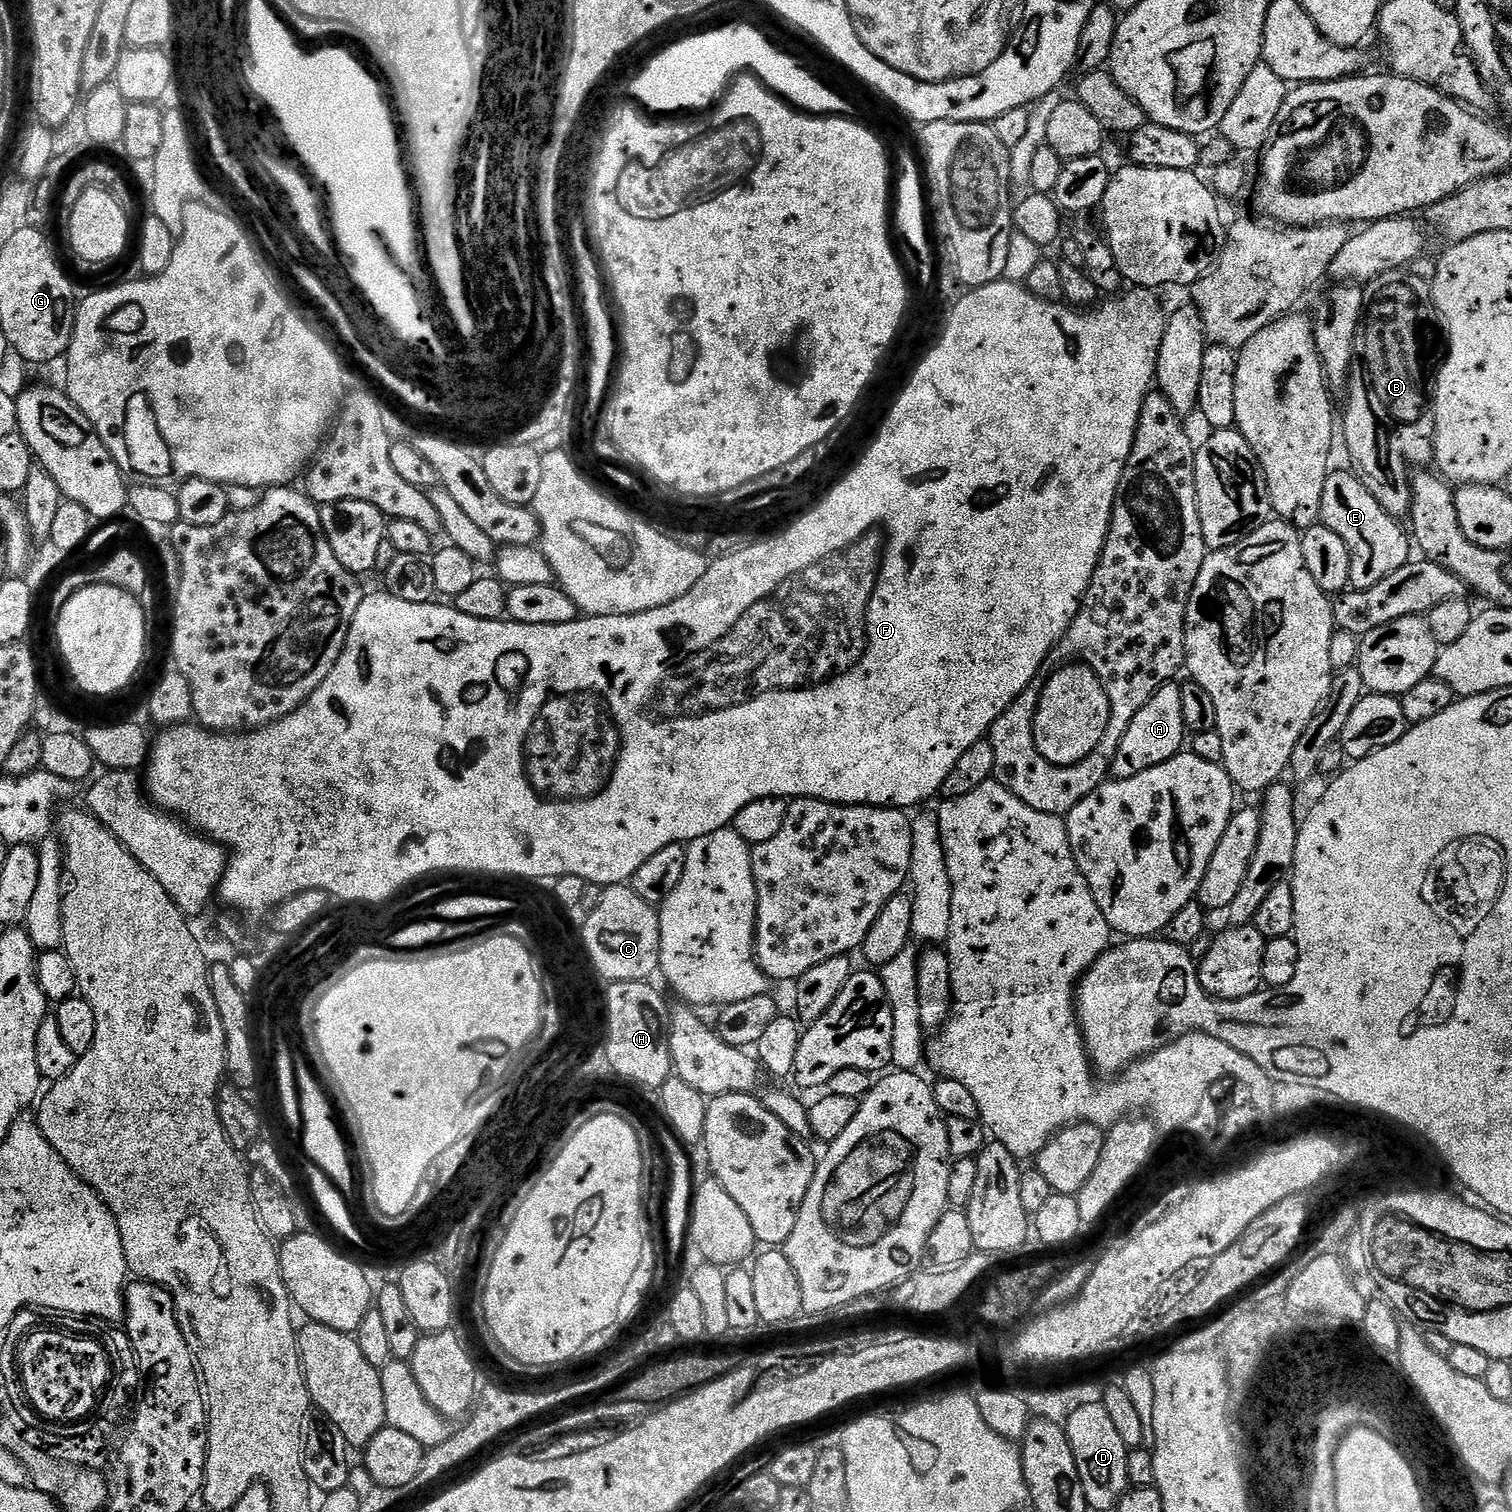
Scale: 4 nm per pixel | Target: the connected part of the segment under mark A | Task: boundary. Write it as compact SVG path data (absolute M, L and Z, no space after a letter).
M1165 682L1153 694L1150 702L1146 702L1146 706L1142 706L1142 710L1134 714L1130 726L1126 726L1126 734L1122 734L1122 742L1112 759L1111 779L1134 778L1134 774L1142 774L1142 770L1150 770L1170 758L1179 756L1185 744L1186 729L1182 718L1180 684Z

